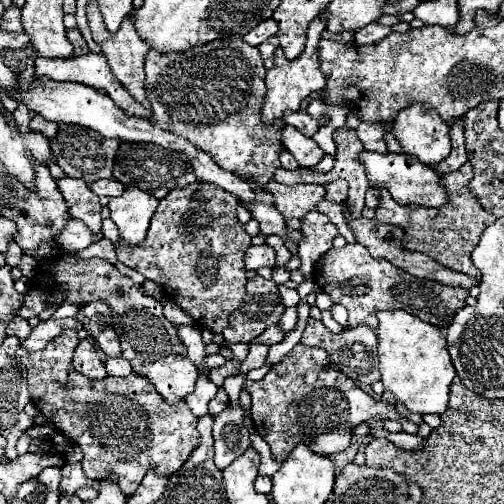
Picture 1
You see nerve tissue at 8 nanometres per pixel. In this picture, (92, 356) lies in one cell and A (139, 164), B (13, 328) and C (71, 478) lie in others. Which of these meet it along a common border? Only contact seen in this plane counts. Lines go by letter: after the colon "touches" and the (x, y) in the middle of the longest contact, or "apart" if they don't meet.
A: apart
B: apart
C: apart

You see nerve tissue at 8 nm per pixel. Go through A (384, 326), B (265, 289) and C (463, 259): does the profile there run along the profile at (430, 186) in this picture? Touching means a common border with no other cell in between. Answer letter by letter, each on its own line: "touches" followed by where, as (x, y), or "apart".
A: apart
B: apart
C: touches (419, 205)

